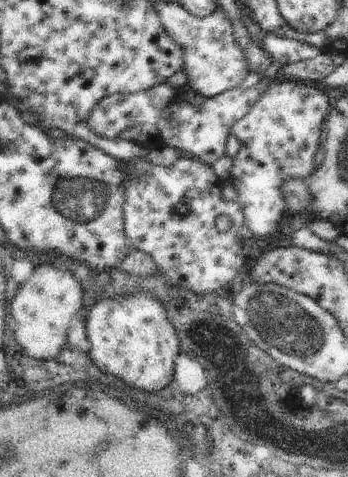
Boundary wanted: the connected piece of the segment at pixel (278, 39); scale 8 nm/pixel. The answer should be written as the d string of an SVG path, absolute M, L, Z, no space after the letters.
M276 33L267 34L264 38L266 52L272 59L282 64L294 64L306 59L314 58L319 51L313 46L296 39L287 39Z

